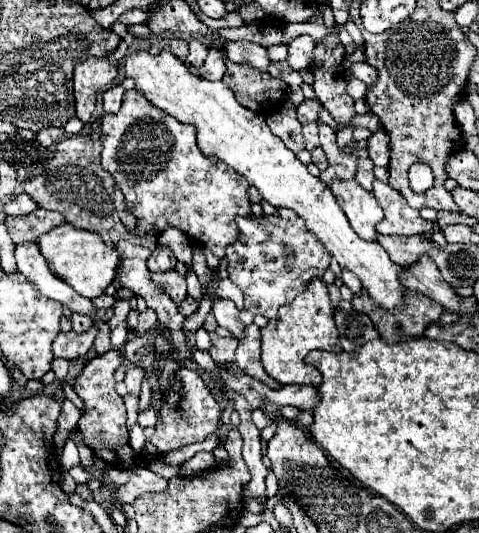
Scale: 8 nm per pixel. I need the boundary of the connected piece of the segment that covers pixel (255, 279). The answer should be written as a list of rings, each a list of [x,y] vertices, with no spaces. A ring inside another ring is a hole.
[[[276,210],[274,216],[264,218],[236,218],[240,228],[240,238],[226,248],[228,258],[228,276],[244,292],[244,308],[262,314],[268,320],[276,316],[278,308],[292,302],[314,276],[322,276],[330,264],[330,254],[324,250],[324,244],[306,228],[304,220],[292,210]]]

